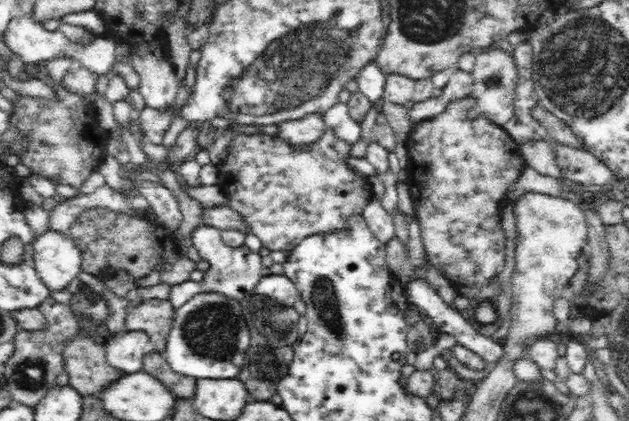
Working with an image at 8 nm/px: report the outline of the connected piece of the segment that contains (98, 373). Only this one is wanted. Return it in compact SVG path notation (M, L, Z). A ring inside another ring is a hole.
M87 338L73 340L66 346L65 370L69 374L69 384L77 388L86 398L99 396L110 384L114 384L116 380L126 376L124 370L114 368L108 364L106 347Z

